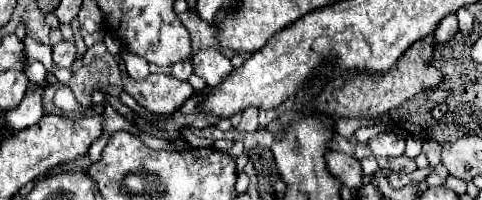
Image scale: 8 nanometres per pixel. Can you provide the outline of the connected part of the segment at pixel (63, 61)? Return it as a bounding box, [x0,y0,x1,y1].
[53,41,77,67]

